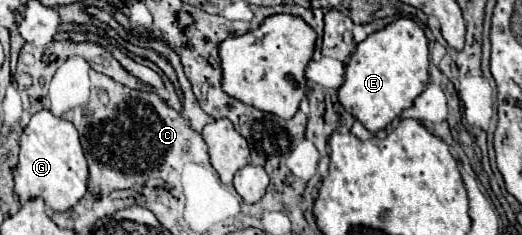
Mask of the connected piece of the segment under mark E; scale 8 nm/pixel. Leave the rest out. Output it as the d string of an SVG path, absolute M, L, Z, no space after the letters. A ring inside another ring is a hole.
M399 18L383 30L367 36L345 68L345 82L339 88L339 102L369 132L385 130L403 110L411 108L415 98L429 82L429 40L411 18Z

